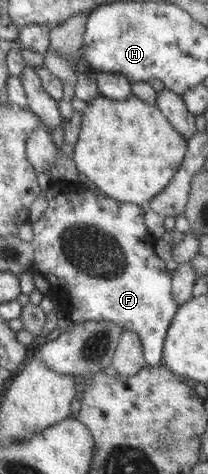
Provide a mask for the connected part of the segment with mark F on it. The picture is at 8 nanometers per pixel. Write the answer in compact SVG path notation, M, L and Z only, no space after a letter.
M50 181L46 191L42 193L47 205L44 212L39 217L39 220L31 223L33 239L29 243L33 248L33 268L42 275L42 278L45 278L48 284L51 284L48 290L50 298L57 304L56 306L62 308L62 312L68 314L68 318L71 319L72 323L84 321L110 321L119 324L125 330L134 332L134 334L138 335L138 339L141 340L145 366L150 366L150 368L160 366L162 362L163 340L166 337L166 331L170 326L170 321L174 318L178 304L173 299L171 293L171 270L166 269L165 262L154 253L159 239L147 231L143 221L142 206L128 202L118 202L108 196L102 197L96 195L96 193L92 193L86 185L82 182L79 183L78 181Z

